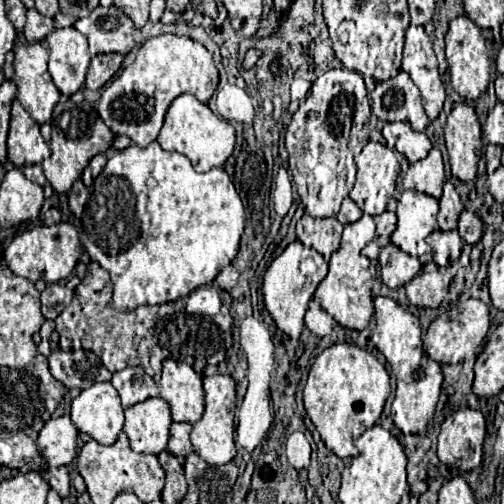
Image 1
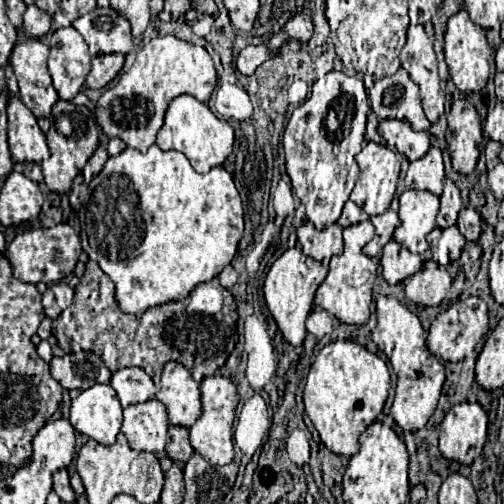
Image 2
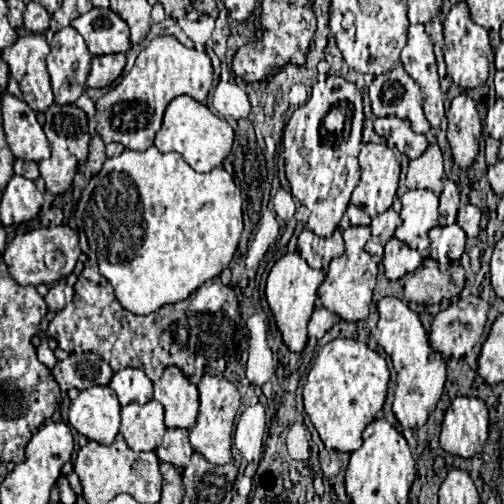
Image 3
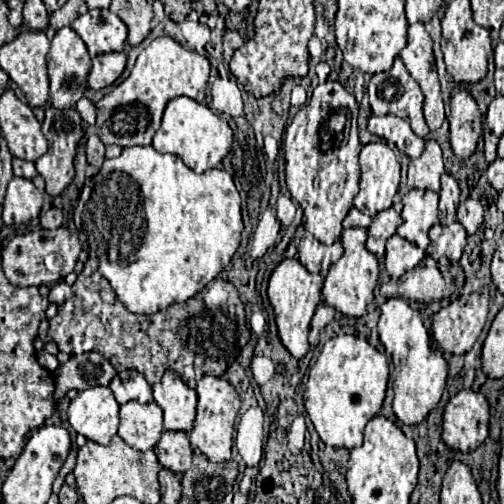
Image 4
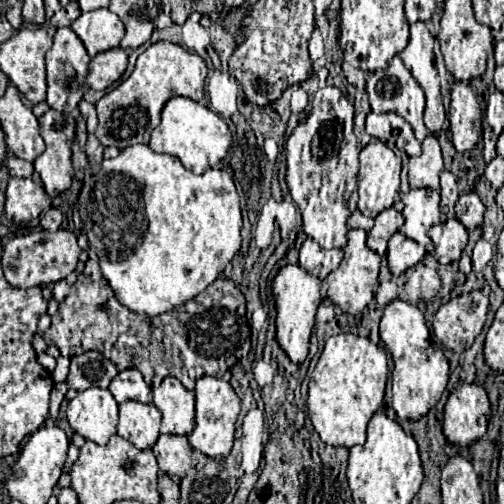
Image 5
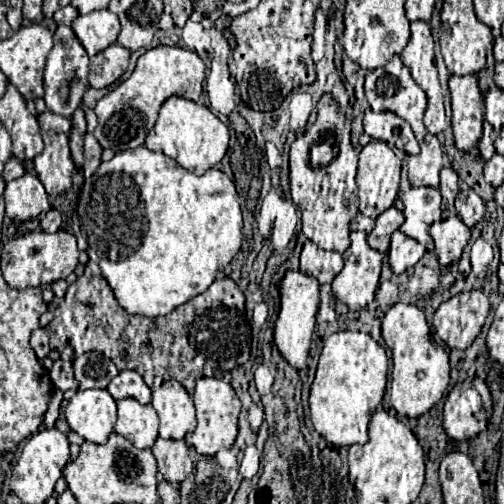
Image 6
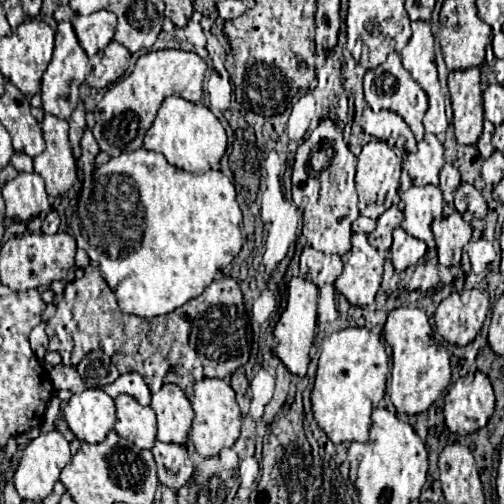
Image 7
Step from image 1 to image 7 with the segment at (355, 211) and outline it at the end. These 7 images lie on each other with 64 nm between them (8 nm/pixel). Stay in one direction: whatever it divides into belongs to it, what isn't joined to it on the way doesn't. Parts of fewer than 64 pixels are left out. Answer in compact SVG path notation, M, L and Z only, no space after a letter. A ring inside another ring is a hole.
M358 216L358 220L352 224L354 232L364 232L364 234L370 234L374 228L376 228L376 222L366 216Z

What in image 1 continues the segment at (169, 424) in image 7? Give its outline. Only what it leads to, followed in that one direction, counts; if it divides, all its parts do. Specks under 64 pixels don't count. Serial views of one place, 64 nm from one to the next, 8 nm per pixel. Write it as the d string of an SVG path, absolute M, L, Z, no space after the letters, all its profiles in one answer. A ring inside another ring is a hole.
M164 360L160 398L170 404L172 422L194 424L204 412L202 378L184 362Z

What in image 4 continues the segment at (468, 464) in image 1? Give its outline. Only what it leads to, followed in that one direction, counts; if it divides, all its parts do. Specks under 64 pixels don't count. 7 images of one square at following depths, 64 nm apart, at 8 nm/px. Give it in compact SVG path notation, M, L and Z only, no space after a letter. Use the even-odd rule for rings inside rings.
M460 390L444 408L442 440L452 450L474 450L488 436L488 400L482 392Z

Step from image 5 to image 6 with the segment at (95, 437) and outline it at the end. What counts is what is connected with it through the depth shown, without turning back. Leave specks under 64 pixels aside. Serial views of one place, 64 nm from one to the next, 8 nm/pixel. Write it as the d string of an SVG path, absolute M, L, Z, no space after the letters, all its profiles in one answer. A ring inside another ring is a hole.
M78 390L64 410L70 428L86 442L104 444L114 432L116 400L108 390Z

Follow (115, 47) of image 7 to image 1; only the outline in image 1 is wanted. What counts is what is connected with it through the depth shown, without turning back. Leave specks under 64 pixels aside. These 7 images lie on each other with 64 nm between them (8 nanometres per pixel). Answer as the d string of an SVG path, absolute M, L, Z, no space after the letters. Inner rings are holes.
M98 54L90 62L90 70L86 76L88 90L100 90L122 66L122 54Z

